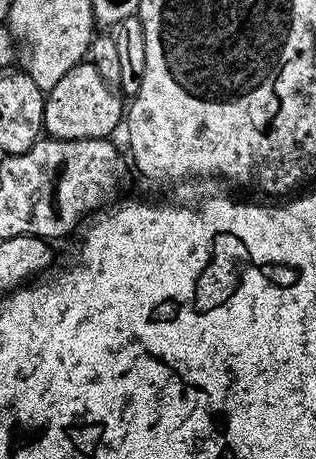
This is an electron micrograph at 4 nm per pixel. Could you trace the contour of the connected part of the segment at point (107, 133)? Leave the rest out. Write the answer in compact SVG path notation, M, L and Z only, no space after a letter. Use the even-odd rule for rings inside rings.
M92 62L71 66L55 86L45 93L44 131L54 140L82 140L83 138L112 137L116 128L123 124L123 100L116 96L114 89L95 70Z

